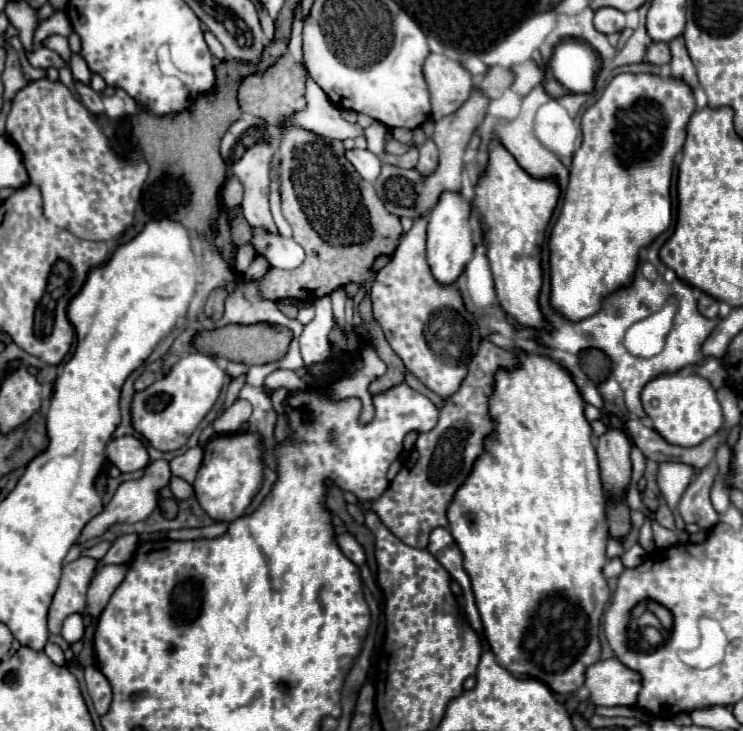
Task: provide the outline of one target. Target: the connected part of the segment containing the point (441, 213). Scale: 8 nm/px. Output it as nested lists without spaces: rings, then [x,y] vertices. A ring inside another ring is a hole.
[[[444,192],[440,196],[440,202],[428,214],[426,256],[432,276],[436,278],[436,282],[440,282],[440,286],[454,284],[474,256],[474,240],[468,218],[470,218],[470,206],[456,192]]]

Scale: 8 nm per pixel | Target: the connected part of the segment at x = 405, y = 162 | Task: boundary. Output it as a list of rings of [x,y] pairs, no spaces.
[[[410,146],[410,150],[402,156],[394,156],[394,154],[384,154],[382,156],[382,164],[392,164],[392,166],[400,166],[400,168],[414,168],[418,162],[418,148]]]

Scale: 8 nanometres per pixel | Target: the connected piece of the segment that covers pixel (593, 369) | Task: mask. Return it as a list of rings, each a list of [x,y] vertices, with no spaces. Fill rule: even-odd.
[[[596,348],[582,350],[582,352],[578,354],[578,366],[580,366],[580,370],[582,370],[596,386],[600,386],[600,384],[610,376],[610,370],[612,370],[610,358],[608,358],[602,350],[596,350]]]

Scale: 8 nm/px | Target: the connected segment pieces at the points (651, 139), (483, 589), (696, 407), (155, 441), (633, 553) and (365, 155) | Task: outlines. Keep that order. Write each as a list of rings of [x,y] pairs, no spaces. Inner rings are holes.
[[[618,74],[600,100],[584,112],[582,146],[574,152],[564,206],[550,234],[550,302],[568,320],[578,322],[596,314],[608,292],[630,284],[640,248],[648,246],[670,226],[670,180],[674,156],[684,146],[686,124],[694,110],[694,90],[680,78],[662,78],[658,74]]]
[[[540,350],[522,352],[518,356],[518,368],[512,368],[512,370],[500,368],[494,374],[494,390],[488,396],[488,414],[496,426],[492,434],[484,438],[484,454],[476,458],[476,466],[472,466],[472,474],[468,474],[468,478],[460,484],[460,490],[456,490],[448,506],[450,532],[464,554],[464,570],[470,576],[482,626],[496,660],[514,676],[538,678],[540,682],[550,686],[552,692],[558,692],[558,694],[576,692],[584,684],[584,670],[590,664],[600,660],[598,628],[600,628],[604,606],[610,600],[610,590],[608,590],[606,578],[602,576],[602,566],[606,564],[606,538],[608,538],[608,524],[604,518],[606,496],[602,490],[598,458],[596,458],[596,452],[592,450],[592,426],[584,416],[584,406],[586,402],[572,374],[546,352],[540,352]]]
[[[670,374],[658,376],[642,390],[642,404],[652,420],[652,428],[670,444],[692,448],[714,436],[722,428],[722,408],[714,388],[698,374]]]
[[[188,354],[180,358],[170,372],[156,380],[132,400],[132,424],[134,428],[158,450],[170,452],[186,444],[190,434],[198,428],[202,418],[212,410],[218,394],[224,386],[224,370],[206,354]]]
[[[636,543],[624,552],[621,559],[625,567],[634,568],[644,562],[646,555],[646,551],[638,543]]]
[[[352,148],[352,150],[346,150],[344,156],[348,158],[348,162],[352,162],[352,166],[358,170],[358,174],[366,182],[374,182],[378,178],[378,174],[380,174],[380,158],[376,154],[372,154],[370,150]]]

